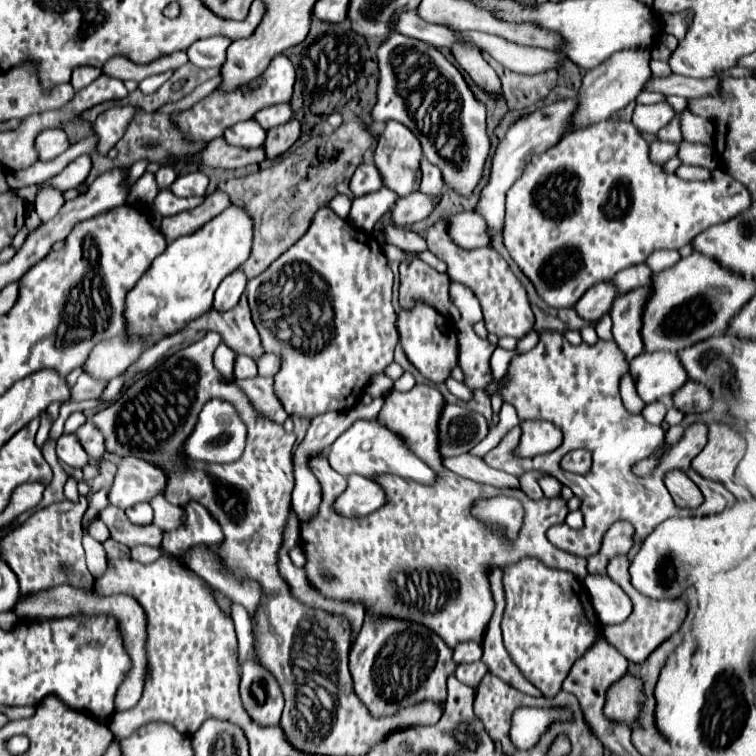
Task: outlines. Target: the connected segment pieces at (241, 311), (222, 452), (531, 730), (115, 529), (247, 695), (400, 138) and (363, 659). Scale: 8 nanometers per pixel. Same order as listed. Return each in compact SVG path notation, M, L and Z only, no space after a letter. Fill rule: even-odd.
M242 295L240 303L234 309L224 311L224 313L210 309L208 313L204 313L198 319L194 319L192 323L188 323L188 327L196 329L196 331L204 329L204 331L220 333L222 341L234 353L242 353L252 359L258 359L264 353L264 349L260 345L260 335L252 323L246 295Z
M210 399L198 417L196 431L188 437L188 443L184 445L184 453L188 459L202 459L210 463L232 463L240 459L244 451L244 441L246 441L246 427L236 415L234 407L222 399Z
M520 707L512 715L510 725L510 741L516 749L524 751L536 745L540 735L554 723L554 721L572 719L570 711L566 709L536 709L536 707Z
M106 507L100 513L100 519L106 523L106 527L112 533L112 539L126 545L126 547L138 547L138 545L150 545L158 547L162 541L162 531L150 523L150 525L132 525L122 509Z
M252 657L242 665L242 679L240 679L240 697L246 713L252 721L260 727L274 727L280 721L280 713L284 707L282 691L260 667Z
M386 121L382 135L378 137L378 145L374 151L374 163L384 179L384 185L392 191L396 191L400 197L412 193L418 189L420 183L420 157L422 157L422 147L420 141L412 135L412 131L408 127L404 127L402 123L396 121Z
M366 615L364 627L350 651L350 673L354 679L354 691L358 699L368 707L370 715L374 717L390 717L398 713L398 709L410 707L422 701L444 703L446 679L454 671L456 671L456 665L452 661L452 649L430 629L410 621L394 621L394 619L374 621L370 615Z

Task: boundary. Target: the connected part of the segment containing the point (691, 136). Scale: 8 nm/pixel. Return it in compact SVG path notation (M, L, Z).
M688 107L676 115L680 117L680 129L682 129L684 141L714 146L714 125L712 123L708 123L700 115L692 113Z

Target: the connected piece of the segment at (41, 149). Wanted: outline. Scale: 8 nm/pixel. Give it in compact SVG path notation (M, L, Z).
M46 129L36 137L36 153L40 161L56 159L60 153L68 149L68 139L60 129Z

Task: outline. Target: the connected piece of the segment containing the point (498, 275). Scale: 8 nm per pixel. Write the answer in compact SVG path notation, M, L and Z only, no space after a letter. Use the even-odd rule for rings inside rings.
M442 217L438 223L434 223L428 233L428 249L446 261L448 265L448 277L452 281L458 281L474 291L482 305L484 313L484 323L488 333L494 333L498 337L514 337L520 339L528 335L534 327L534 315L526 297L526 289L522 283L516 279L516 275L510 271L508 263L492 249L492 247L482 247L482 249L462 249L452 239L446 235L446 219Z

